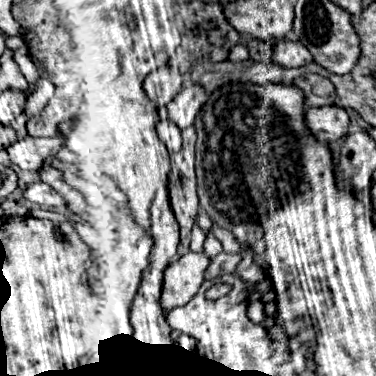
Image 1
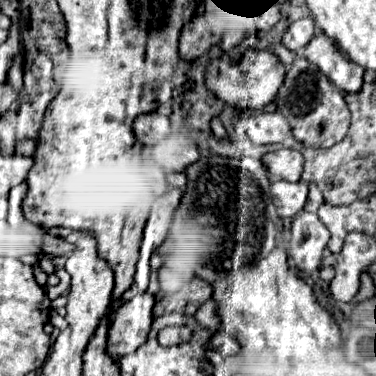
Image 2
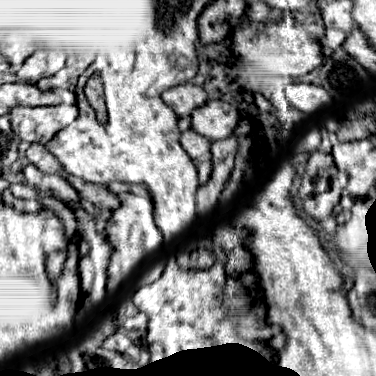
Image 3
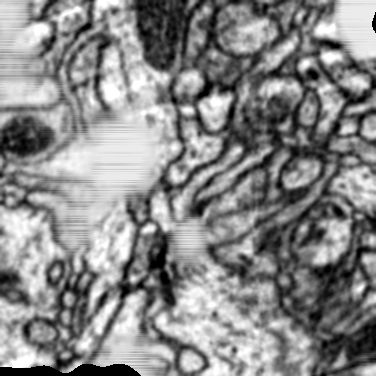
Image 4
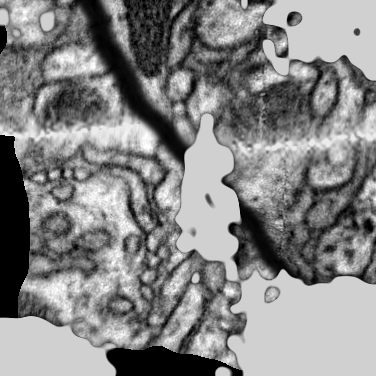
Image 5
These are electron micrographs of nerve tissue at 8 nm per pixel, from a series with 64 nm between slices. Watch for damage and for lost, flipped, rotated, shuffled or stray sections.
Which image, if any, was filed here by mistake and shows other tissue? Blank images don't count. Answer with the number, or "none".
none

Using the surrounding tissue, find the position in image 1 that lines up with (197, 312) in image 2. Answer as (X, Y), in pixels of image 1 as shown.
(244, 264)

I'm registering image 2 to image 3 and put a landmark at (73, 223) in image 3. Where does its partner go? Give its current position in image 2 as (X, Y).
(40, 264)

